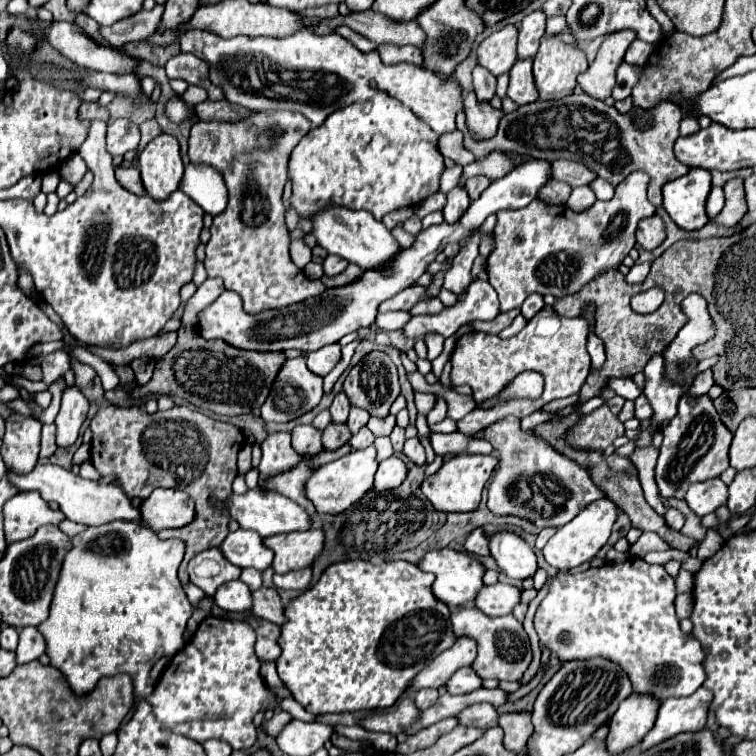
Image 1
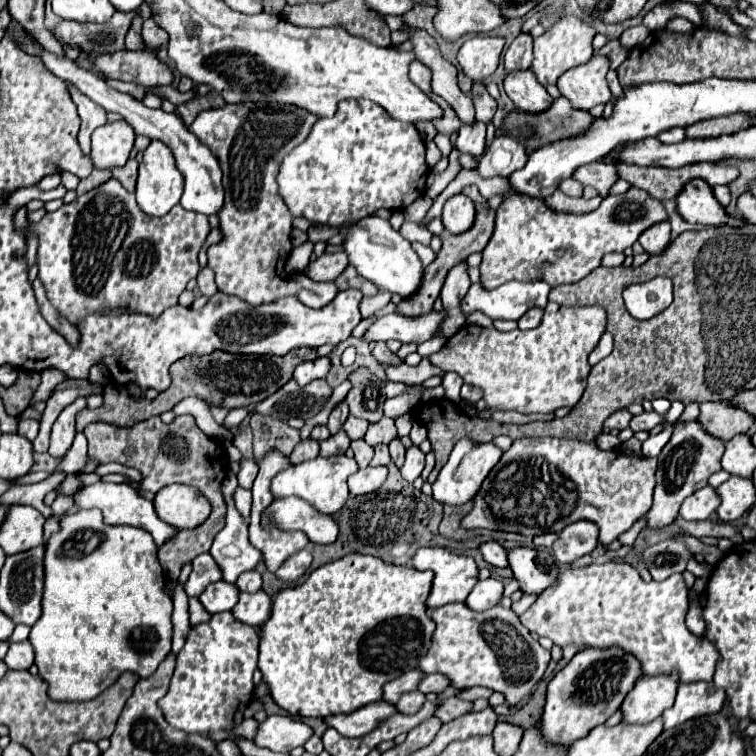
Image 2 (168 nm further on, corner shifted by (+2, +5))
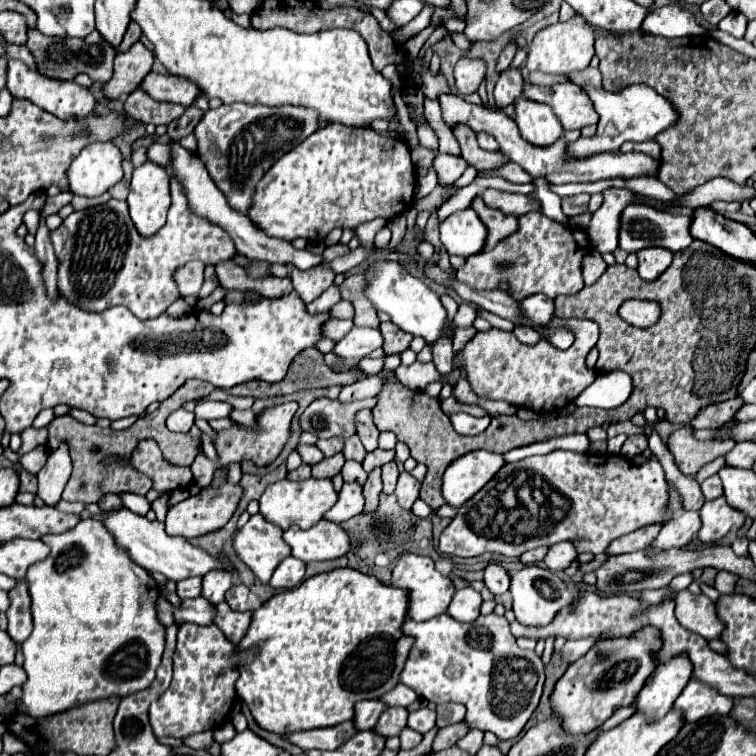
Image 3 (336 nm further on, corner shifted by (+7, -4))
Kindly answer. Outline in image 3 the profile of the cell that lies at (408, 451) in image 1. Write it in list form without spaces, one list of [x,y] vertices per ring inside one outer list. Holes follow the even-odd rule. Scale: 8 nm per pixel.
[[[403,471],[399,475],[397,489],[395,489],[395,495],[397,495],[399,505],[405,507],[405,509],[411,509],[413,501],[419,497],[419,487],[421,487],[421,483],[409,471]]]

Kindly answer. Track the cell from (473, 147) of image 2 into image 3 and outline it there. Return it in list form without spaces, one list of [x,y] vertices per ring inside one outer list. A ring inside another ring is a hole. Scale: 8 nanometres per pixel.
[[[439,153],[433,161],[433,167],[437,169],[439,183],[441,185],[451,185],[463,175],[463,171],[467,169],[467,163],[461,155],[441,155]]]

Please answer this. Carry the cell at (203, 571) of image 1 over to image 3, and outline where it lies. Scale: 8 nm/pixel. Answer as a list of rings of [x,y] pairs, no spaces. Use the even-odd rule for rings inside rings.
[[[189,577],[177,583],[177,595],[181,599],[189,597],[199,597],[201,595],[201,577]]]

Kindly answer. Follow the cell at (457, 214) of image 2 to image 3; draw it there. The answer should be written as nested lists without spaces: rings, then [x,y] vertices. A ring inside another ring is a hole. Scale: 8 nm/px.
[[[467,207],[449,215],[441,225],[441,243],[449,251],[449,255],[475,255],[481,253],[485,245],[487,229],[477,217],[477,213]]]

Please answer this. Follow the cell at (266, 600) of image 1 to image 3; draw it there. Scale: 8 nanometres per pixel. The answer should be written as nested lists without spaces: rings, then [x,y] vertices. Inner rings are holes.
[[[225,601],[217,605],[217,617],[215,617],[215,625],[225,633],[225,637],[233,643],[239,643],[245,635],[245,631],[249,629],[251,623],[251,611],[233,611]]]

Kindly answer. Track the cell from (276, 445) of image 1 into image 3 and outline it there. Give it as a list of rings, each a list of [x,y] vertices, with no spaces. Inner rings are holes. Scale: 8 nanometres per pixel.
[[[261,513],[251,515],[247,525],[237,531],[233,543],[235,551],[261,583],[269,583],[277,563],[291,555],[281,533],[283,531],[275,523],[269,523]]]

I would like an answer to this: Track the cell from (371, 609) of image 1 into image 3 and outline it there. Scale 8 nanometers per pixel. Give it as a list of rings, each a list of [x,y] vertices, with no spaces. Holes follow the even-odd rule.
[[[333,569],[329,573],[321,573],[317,577],[309,577],[305,579],[299,587],[291,589],[291,591],[283,591],[275,597],[271,597],[267,603],[263,603],[257,611],[253,611],[253,621],[251,627],[247,631],[247,635],[239,641],[241,649],[249,649],[253,645],[259,645],[259,653],[251,663],[245,663],[239,667],[241,677],[237,679],[237,695],[249,705],[255,721],[273,733],[295,733],[295,731],[307,731],[307,729],[289,729],[289,727],[331,727],[331,725],[339,725],[343,721],[351,721],[353,719],[353,709],[357,701],[363,699],[371,699],[371,697],[381,697],[387,691],[391,691],[397,683],[399,683],[399,675],[405,667],[405,659],[409,657],[409,651],[413,647],[413,639],[409,639],[409,635],[405,635],[401,631],[401,623],[407,619],[407,611],[409,611],[409,593],[405,589],[393,587],[393,585],[385,585],[379,579],[375,579],[373,575],[365,575],[357,569]]]

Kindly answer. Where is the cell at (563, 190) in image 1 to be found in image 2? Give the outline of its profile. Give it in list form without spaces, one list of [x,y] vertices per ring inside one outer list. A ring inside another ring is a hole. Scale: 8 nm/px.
[[[568,178],[568,180],[564,180],[564,182],[560,184],[560,190],[562,190],[564,194],[568,194],[568,196],[580,198],[580,196],[582,196],[582,190],[584,190],[584,186],[582,186],[582,184],[578,184],[574,178]]]

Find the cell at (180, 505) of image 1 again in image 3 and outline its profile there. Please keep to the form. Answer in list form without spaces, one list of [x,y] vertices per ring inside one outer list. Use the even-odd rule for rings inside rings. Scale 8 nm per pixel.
[[[223,483],[219,489],[201,489],[197,495],[187,497],[185,501],[179,501],[177,505],[171,505],[167,511],[167,519],[165,519],[165,527],[169,535],[179,535],[185,539],[193,539],[199,535],[205,535],[209,531],[217,531],[221,529],[229,517],[233,515],[239,499],[241,499],[241,487],[239,485],[231,485],[231,483]]]

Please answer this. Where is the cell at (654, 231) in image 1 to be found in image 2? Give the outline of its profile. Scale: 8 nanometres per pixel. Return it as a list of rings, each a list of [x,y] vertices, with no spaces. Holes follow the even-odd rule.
[[[662,222],[658,226],[652,226],[650,230],[642,232],[642,236],[638,238],[638,242],[642,244],[642,248],[646,250],[646,254],[650,256],[658,256],[662,254],[662,250],[666,250],[668,242],[670,242],[670,224]]]

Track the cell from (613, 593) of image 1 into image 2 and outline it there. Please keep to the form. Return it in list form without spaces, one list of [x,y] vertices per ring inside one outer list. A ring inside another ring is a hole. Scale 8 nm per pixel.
[[[598,564],[562,570],[558,586],[546,590],[522,616],[520,622],[534,634],[550,638],[562,648],[570,642],[582,648],[622,646],[640,662],[644,674],[666,674],[676,670],[680,682],[712,682],[720,654],[708,638],[698,638],[686,628],[688,588],[682,574],[664,582],[644,582],[628,564]]]

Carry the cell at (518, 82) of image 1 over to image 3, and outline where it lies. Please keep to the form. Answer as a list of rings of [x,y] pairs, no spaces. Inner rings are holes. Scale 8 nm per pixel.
[[[525,97],[513,103],[519,133],[533,145],[551,145],[563,133],[563,127],[549,105],[533,103]]]

